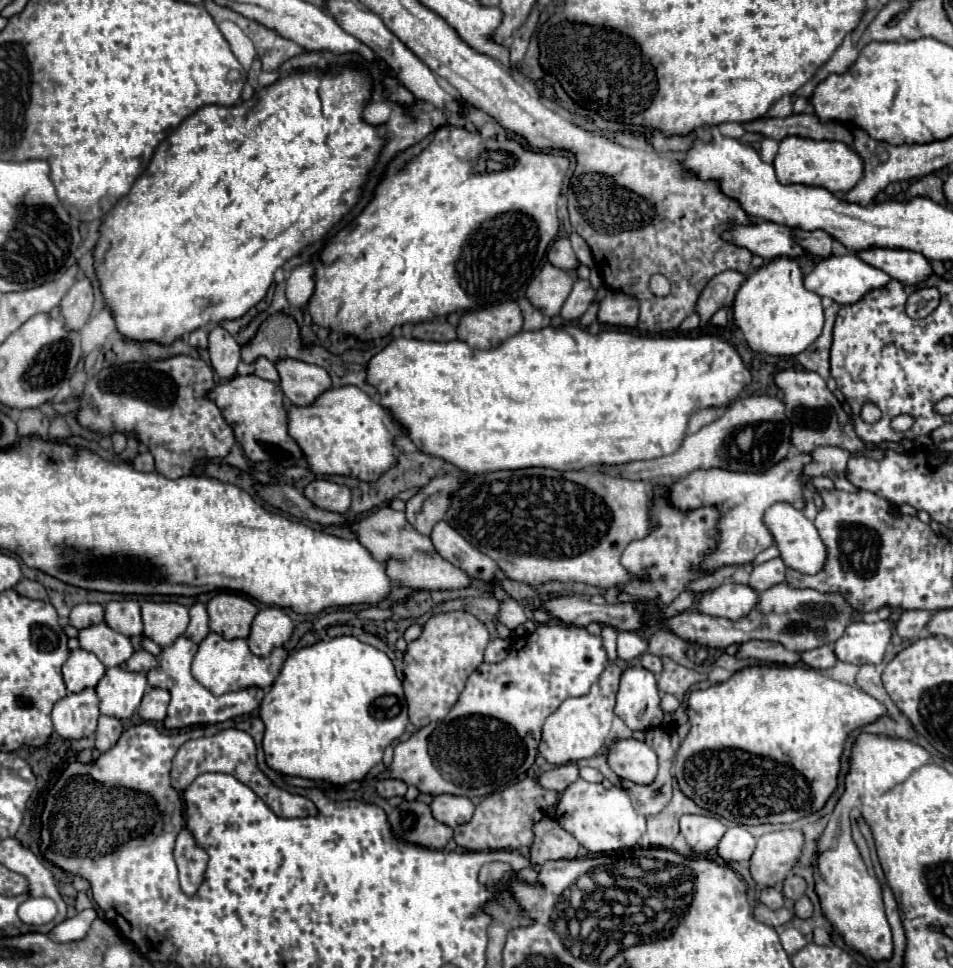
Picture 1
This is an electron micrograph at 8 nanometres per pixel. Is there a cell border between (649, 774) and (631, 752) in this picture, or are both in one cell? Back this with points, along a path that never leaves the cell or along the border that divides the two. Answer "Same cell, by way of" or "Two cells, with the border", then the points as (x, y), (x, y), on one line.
Same cell, by way of (634, 762)

